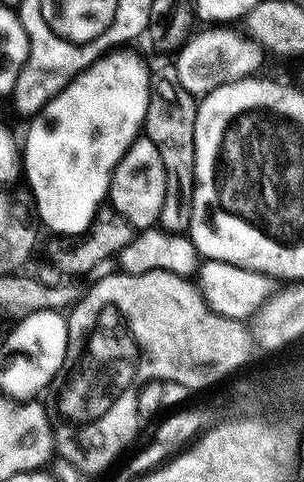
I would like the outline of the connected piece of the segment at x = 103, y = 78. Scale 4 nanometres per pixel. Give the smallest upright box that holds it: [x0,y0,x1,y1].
[23,50,151,238]

